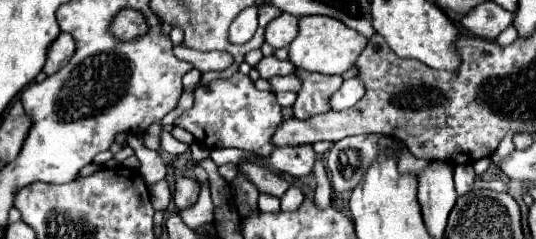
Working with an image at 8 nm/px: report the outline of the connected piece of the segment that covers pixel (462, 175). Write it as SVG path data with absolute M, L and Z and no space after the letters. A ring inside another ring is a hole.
M472 165L454 166L453 179L458 196L462 196L470 192L475 179L475 172Z

